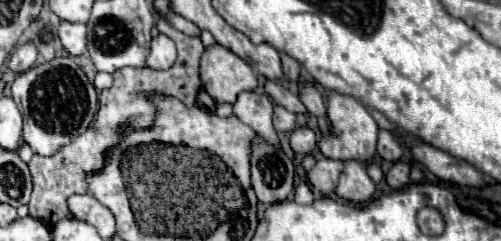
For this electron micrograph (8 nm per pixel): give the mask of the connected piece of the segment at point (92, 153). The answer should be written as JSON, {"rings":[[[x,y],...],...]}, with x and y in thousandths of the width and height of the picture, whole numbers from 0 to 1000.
{"rings":[[[315,79],[311,112],[319,137],[335,145],[351,178],[351,195],[355,195],[351,261],[335,295],[299,295],[299,286],[291,295],[291,286],[267,286],[267,278],[244,278],[244,286],[228,295],[224,361],[208,369],[200,394],[200,461],[192,477],[188,535],[176,535],[172,552],[164,552],[156,577],[136,593],[136,610],[120,610],[120,627],[112,627],[112,643],[100,643],[100,651],[68,643],[56,668],[56,693],[64,718],[64,759],[68,759],[64,817],[56,842],[64,900],[80,909],[92,934],[108,934],[112,917],[140,900],[132,826],[144,801],[176,793],[172,726],[196,710],[208,685],[208,627],[228,610],[248,568],[236,535],[248,519],[263,519],[263,527],[299,527],[303,519],[311,452],[287,402],[291,378],[299,378],[299,386],[319,378],[327,394],[347,394],[379,444],[391,427],[391,386],[399,361],[395,278],[399,278],[399,237],[407,220],[407,187],[403,187],[399,154],[379,154],[379,145],[351,129],[347,112],[335,104],[331,79]]]}

